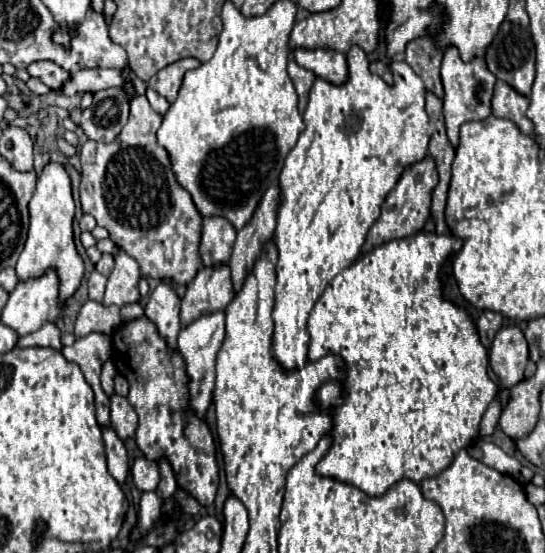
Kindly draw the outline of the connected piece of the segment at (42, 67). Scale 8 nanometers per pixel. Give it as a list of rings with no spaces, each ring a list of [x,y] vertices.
[[[33,62],[27,72],[35,78],[39,78],[43,84],[47,84],[51,90],[59,90],[63,88],[63,84],[67,84],[67,80],[71,78],[71,74],[63,68],[59,68],[55,62]]]

